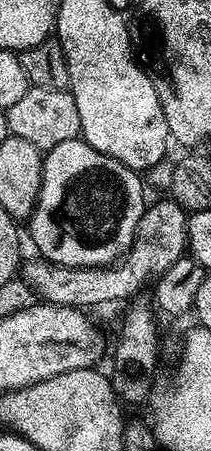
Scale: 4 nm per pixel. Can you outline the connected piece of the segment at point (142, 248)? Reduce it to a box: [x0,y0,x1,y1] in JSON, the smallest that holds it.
[21,202,188,308]

